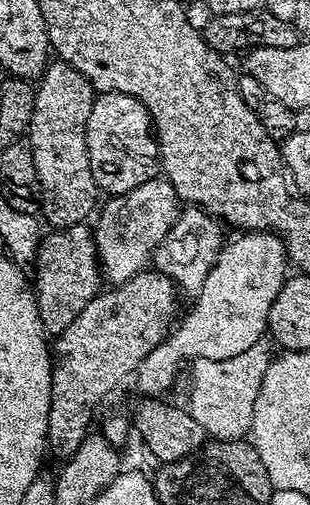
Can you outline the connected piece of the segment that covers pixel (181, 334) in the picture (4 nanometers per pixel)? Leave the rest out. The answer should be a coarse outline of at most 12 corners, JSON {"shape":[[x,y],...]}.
{"shape":[[275,232],[220,249],[196,301],[136,367],[163,397],[184,359],[265,339],[290,275]]}

